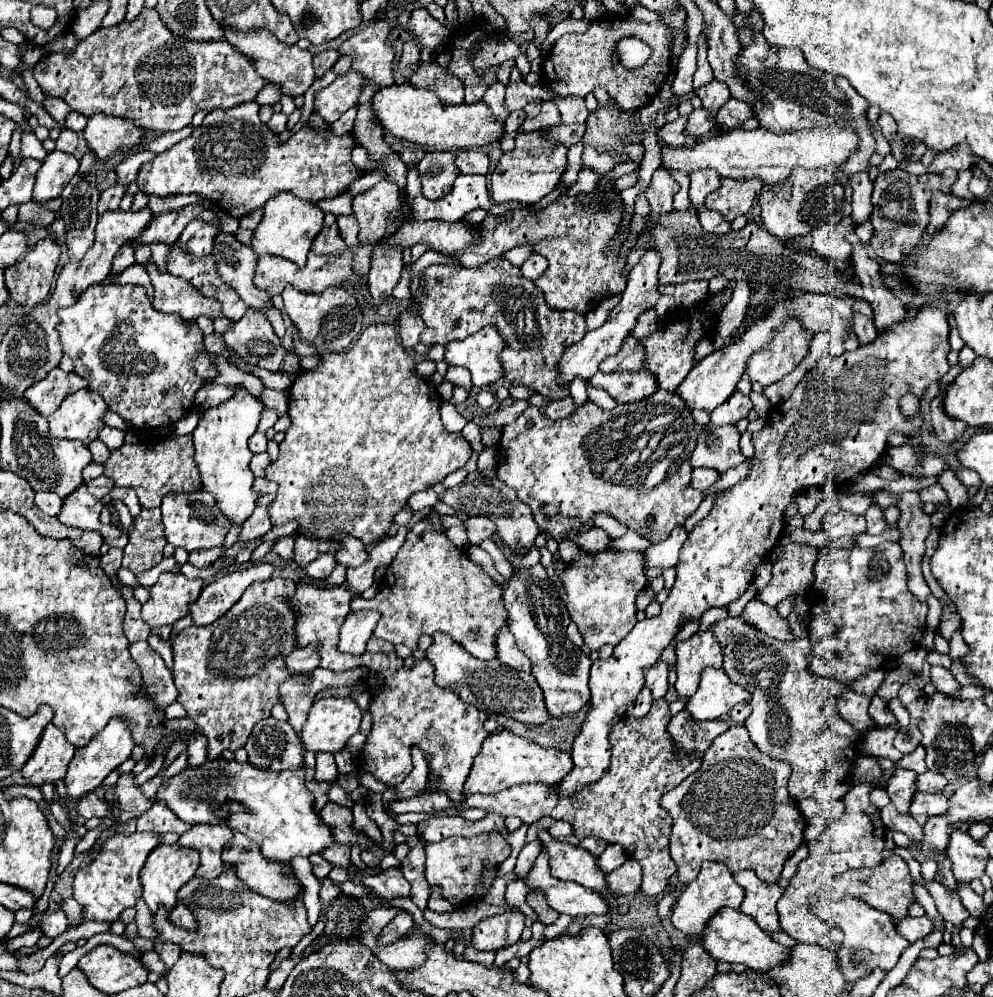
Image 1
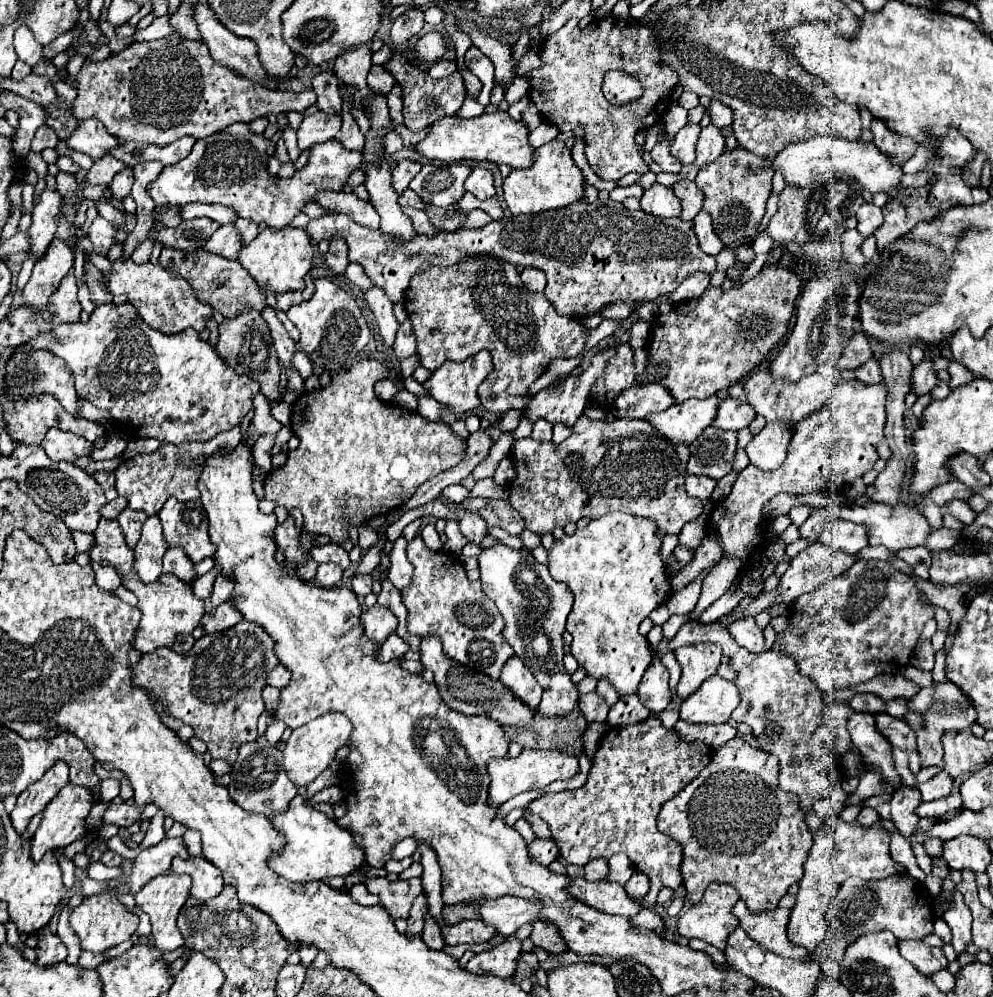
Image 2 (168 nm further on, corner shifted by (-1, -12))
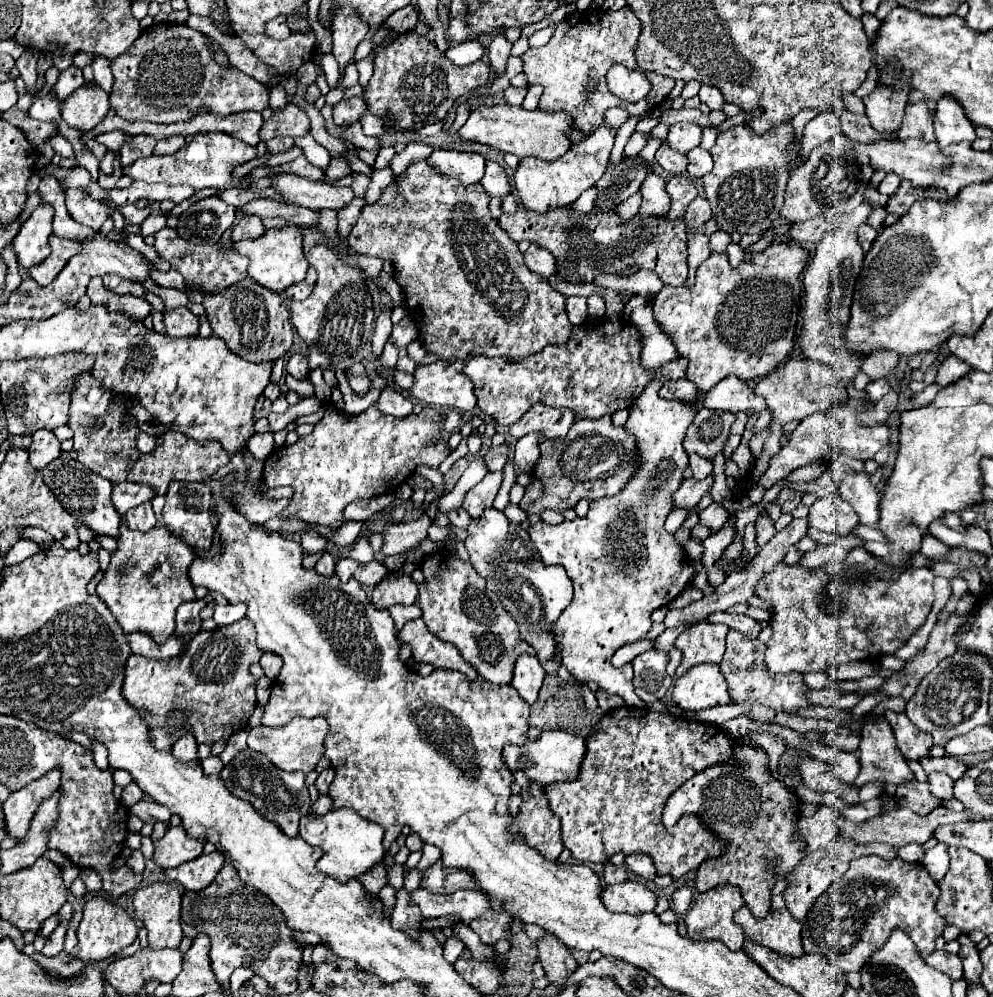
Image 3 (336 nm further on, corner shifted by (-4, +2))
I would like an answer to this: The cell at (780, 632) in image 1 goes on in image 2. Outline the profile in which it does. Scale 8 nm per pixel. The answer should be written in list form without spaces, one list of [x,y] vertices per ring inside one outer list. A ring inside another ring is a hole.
[[[741,618],[733,624],[727,626],[729,634],[735,638],[735,642],[749,652],[765,652],[765,642],[763,642],[763,630],[757,628],[755,618]]]

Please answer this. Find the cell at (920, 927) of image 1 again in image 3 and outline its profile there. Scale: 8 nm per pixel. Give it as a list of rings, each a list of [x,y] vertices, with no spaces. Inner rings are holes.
[[[934,950],[930,956],[926,956],[926,964],[946,972],[952,978],[962,978],[962,960],[958,954],[948,954],[946,950]]]

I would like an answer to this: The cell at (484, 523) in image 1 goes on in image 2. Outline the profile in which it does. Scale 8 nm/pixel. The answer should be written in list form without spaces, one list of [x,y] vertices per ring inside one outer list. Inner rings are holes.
[[[451,504],[451,510],[457,512],[457,516],[459,516],[459,528],[469,538],[469,542],[479,544],[485,538],[485,530],[487,530],[487,524],[483,522],[483,518],[479,514],[475,514],[475,512],[459,508],[457,504]]]

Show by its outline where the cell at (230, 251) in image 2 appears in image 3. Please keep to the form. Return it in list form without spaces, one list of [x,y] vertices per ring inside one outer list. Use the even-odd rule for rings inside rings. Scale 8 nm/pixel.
[[[246,214],[240,224],[236,224],[232,228],[232,242],[238,242],[238,240],[246,240],[246,238],[254,238],[254,236],[260,236],[264,232],[264,226],[260,222],[258,216],[250,216]]]

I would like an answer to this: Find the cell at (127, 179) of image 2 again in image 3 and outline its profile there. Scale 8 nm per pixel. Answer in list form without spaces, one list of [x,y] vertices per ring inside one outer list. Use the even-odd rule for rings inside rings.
[[[140,134],[140,136],[134,136],[128,144],[122,146],[120,150],[120,162],[122,162],[122,168],[140,160],[140,158],[148,158],[154,150],[154,144],[156,140],[152,136],[146,136],[146,134]]]

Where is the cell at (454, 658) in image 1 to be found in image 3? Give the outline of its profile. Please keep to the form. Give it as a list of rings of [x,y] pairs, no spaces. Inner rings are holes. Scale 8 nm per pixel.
[[[422,618],[406,624],[406,628],[398,632],[398,638],[412,646],[412,656],[416,662],[426,662],[434,668],[456,670],[472,682],[478,680],[478,672],[460,656],[460,652],[452,644],[442,642],[436,634],[432,634]]]

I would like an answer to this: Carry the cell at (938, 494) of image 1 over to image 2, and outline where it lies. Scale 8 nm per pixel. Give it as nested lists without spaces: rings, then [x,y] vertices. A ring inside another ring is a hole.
[[[951,500],[951,502],[947,502],[947,504],[943,506],[943,510],[945,510],[945,512],[949,512],[953,518],[961,520],[965,526],[973,524],[973,522],[975,522],[975,518],[977,518],[975,510],[973,510],[967,502],[961,502],[961,500]]]

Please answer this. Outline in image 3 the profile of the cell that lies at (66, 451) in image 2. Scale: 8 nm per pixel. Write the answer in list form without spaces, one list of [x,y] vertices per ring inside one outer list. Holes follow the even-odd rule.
[[[40,428],[32,434],[32,446],[30,446],[30,464],[34,468],[44,468],[48,462],[60,456],[62,442],[54,436],[52,430]]]

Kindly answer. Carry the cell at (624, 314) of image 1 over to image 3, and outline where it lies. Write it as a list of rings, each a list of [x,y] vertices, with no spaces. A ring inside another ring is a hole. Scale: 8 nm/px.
[[[534,402],[532,408],[516,424],[510,426],[510,434],[514,440],[530,432],[542,432],[544,438],[562,438],[568,434],[572,424],[574,424],[574,410]]]

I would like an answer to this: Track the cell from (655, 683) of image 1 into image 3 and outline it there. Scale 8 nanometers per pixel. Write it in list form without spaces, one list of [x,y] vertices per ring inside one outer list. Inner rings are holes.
[[[650,650],[632,660],[634,664],[634,688],[640,700],[646,704],[662,700],[672,684],[672,678],[666,674],[668,652]]]

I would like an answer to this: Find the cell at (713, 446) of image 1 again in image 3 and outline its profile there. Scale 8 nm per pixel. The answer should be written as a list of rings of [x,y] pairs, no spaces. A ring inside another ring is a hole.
[[[700,408],[694,422],[690,424],[684,440],[688,454],[700,454],[704,458],[714,458],[722,454],[722,448],[730,436],[730,426],[736,416],[730,412],[714,412]]]

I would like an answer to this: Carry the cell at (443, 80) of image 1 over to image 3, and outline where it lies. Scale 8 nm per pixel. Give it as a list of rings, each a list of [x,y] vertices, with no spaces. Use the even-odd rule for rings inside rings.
[[[414,32],[398,36],[394,42],[390,42],[382,52],[376,54],[374,58],[374,74],[370,78],[368,90],[366,90],[366,104],[370,112],[376,116],[384,116],[386,112],[392,114],[392,126],[408,130],[408,128],[420,128],[426,124],[434,124],[438,120],[444,120],[444,116],[450,112],[454,102],[478,86],[484,86],[490,74],[490,66],[484,64],[482,60],[476,60],[474,64],[468,66],[454,66],[426,36],[418,36]]]

